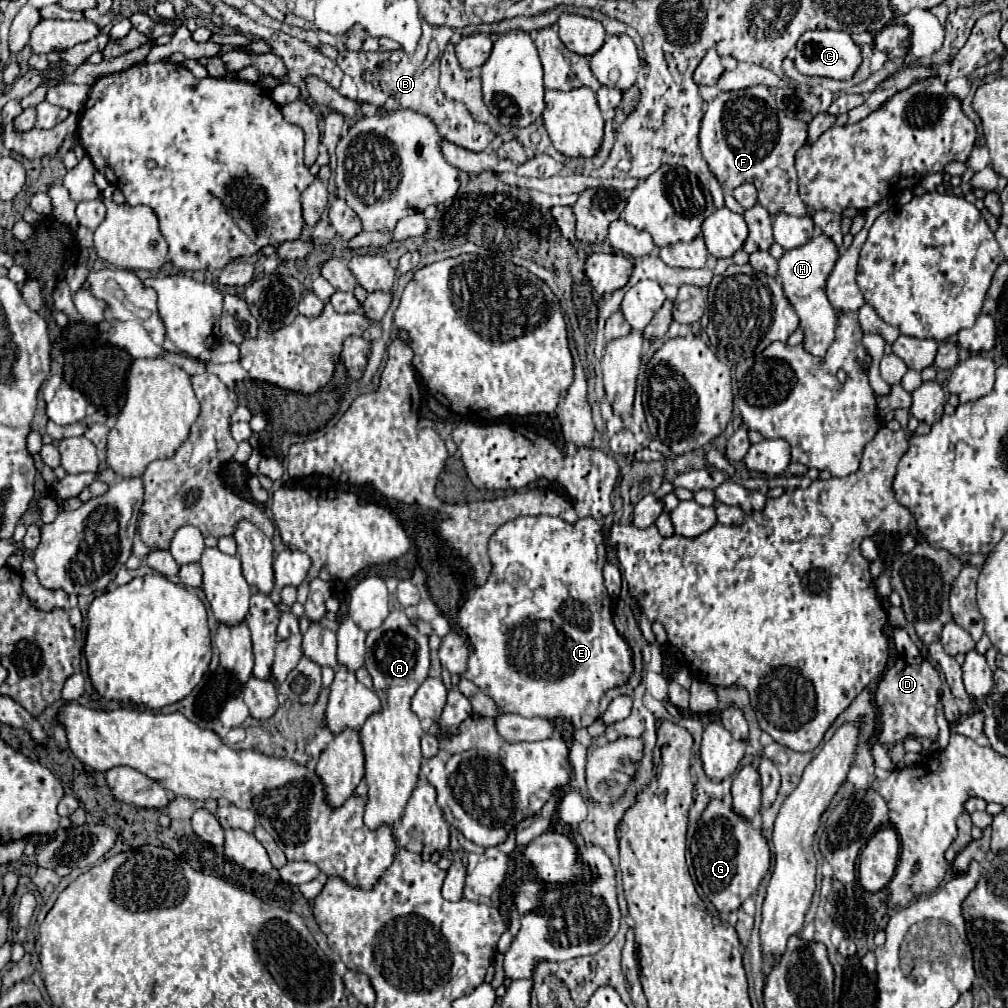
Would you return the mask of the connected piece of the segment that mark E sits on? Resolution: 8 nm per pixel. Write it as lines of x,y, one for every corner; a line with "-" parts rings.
550,515
518,517
496,529
488,543
488,555
492,573
486,585
474,589
460,607
460,627
468,633
472,645
464,677
492,697
502,713
562,717
572,721
574,729
592,725
602,695
626,683
632,673
632,651
616,631
608,609
608,591
602,577
606,547
598,521
584,517
572,525

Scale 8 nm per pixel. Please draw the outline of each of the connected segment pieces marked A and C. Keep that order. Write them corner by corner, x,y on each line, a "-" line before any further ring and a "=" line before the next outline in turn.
394,609
378,629
368,631
366,651
366,669
374,679
374,693
382,701
382,711
368,717
360,731
366,761
364,779
368,783
364,825
374,831
380,825
394,825
404,815
404,807
416,789
422,763
420,739
426,731
422,729
416,713
412,713
410,701
412,693
416,693
428,677
430,649
428,637
416,629
402,609
=
806,31
796,43
796,67
802,75
830,77
830,79
852,79
862,63
860,47
846,31

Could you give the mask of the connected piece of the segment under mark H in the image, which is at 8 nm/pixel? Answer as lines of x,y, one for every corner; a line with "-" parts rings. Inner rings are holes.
814,235
806,245
790,249
784,253
784,257
778,261
780,269
778,275
782,279
784,295
790,301
792,309
800,317
800,331
804,333
802,347
814,355
814,357
824,357
828,347
836,339
836,327
838,327
838,313
832,307
832,303
826,299
826,279
832,273
836,261
838,261
838,249
828,241
828,237

